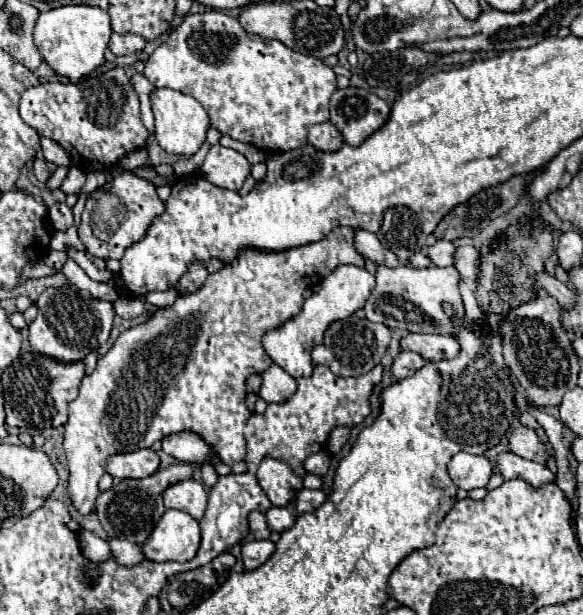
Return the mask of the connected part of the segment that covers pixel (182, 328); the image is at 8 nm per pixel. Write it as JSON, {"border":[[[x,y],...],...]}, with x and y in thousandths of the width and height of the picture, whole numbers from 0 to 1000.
{"border":[[[576,369],[569,372],[552,392],[542,392],[542,395],[528,395],[521,402],[504,402],[504,405],[494,405],[494,408],[484,408],[484,411],[449,411],[449,408],[436,408],[436,405],[422,405],[408,415],[408,421],[395,431],[384,431],[374,444],[367,447],[357,447],[353,460],[346,470],[340,470],[336,476],[322,476],[322,480],[309,480],[302,486],[302,493],[295,499],[285,499],[285,502],[271,502],[261,515],[254,515],[250,525],[244,528],[233,528],[226,535],[216,535],[213,541],[206,541],[206,548],[199,551],[199,558],[189,564],[189,571],[182,577],[175,577],[168,584],[168,593],[165,600],[148,610],[141,616],[141,626],[137,626],[137,639],[134,646],[120,655],[117,662],[117,688],[110,691],[110,733],[113,733],[113,746],[117,746],[117,756],[120,756],[120,782],[117,782],[117,802],[120,802],[120,811],[127,818],[127,824],[137,831],[137,834],[154,834],[161,831],[161,818],[165,818],[165,808],[168,808],[168,782],[172,776],[178,772],[178,753],[182,753],[182,743],[196,740],[196,737],[223,737],[223,733],[237,733],[237,730],[247,730],[247,727],[261,727],[268,717],[278,717],[281,711],[295,707],[295,704],[309,704],[309,701],[329,701],[336,704],[340,711],[346,711],[346,717],[353,724],[360,724],[364,730],[364,746],[370,743],[377,753],[398,759],[401,753],[415,750],[422,743],[422,714],[419,714],[419,691],[422,685],[429,681],[429,665],[422,662],[419,649],[422,649],[422,633],[419,633],[419,620],[436,610],[436,607],[453,607],[460,597],[470,593],[470,587],[456,577],[453,564],[449,564],[449,548],[453,541],[467,538],[467,535],[477,535],[484,532],[491,522],[497,522],[504,512],[515,509],[518,502],[518,473],[528,470],[535,460],[545,460],[549,454],[556,454],[563,444],[569,444],[580,431],[590,431],[590,428],[604,428],[604,431],[624,431],[624,421],[621,415],[607,405],[604,398],[604,385],[607,385],[607,372],[600,369]]]}

